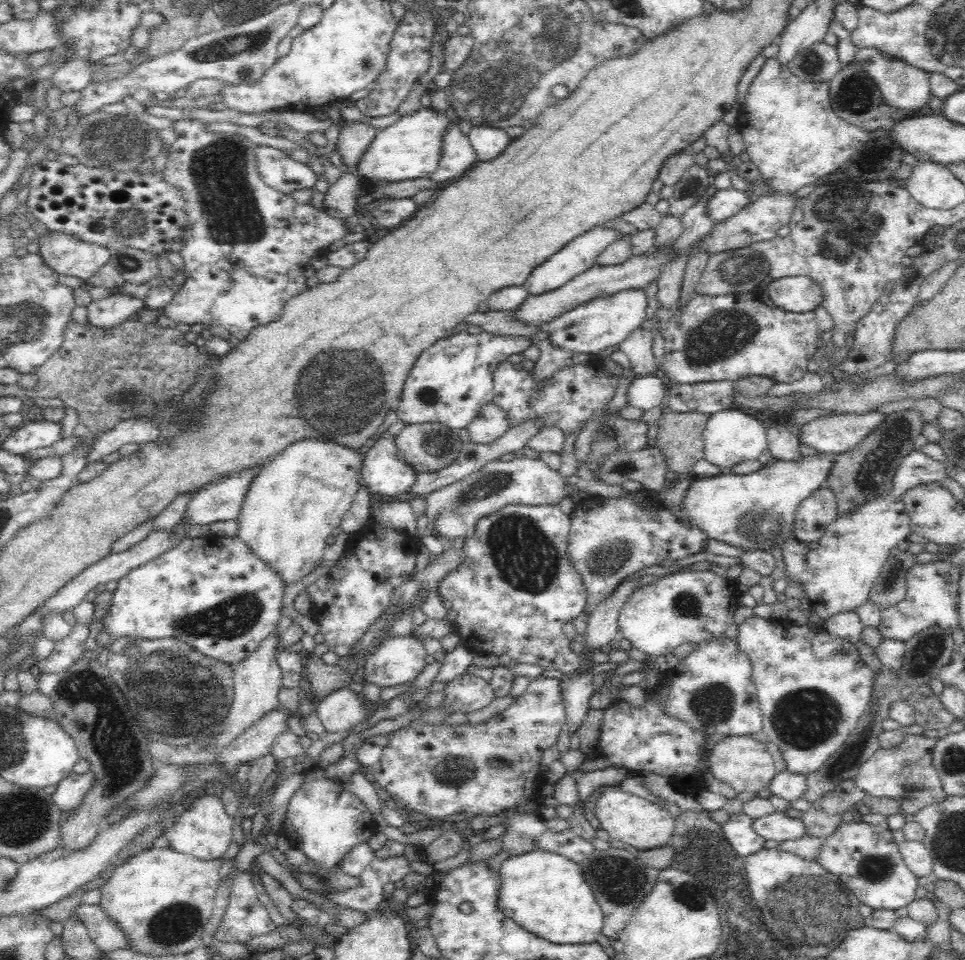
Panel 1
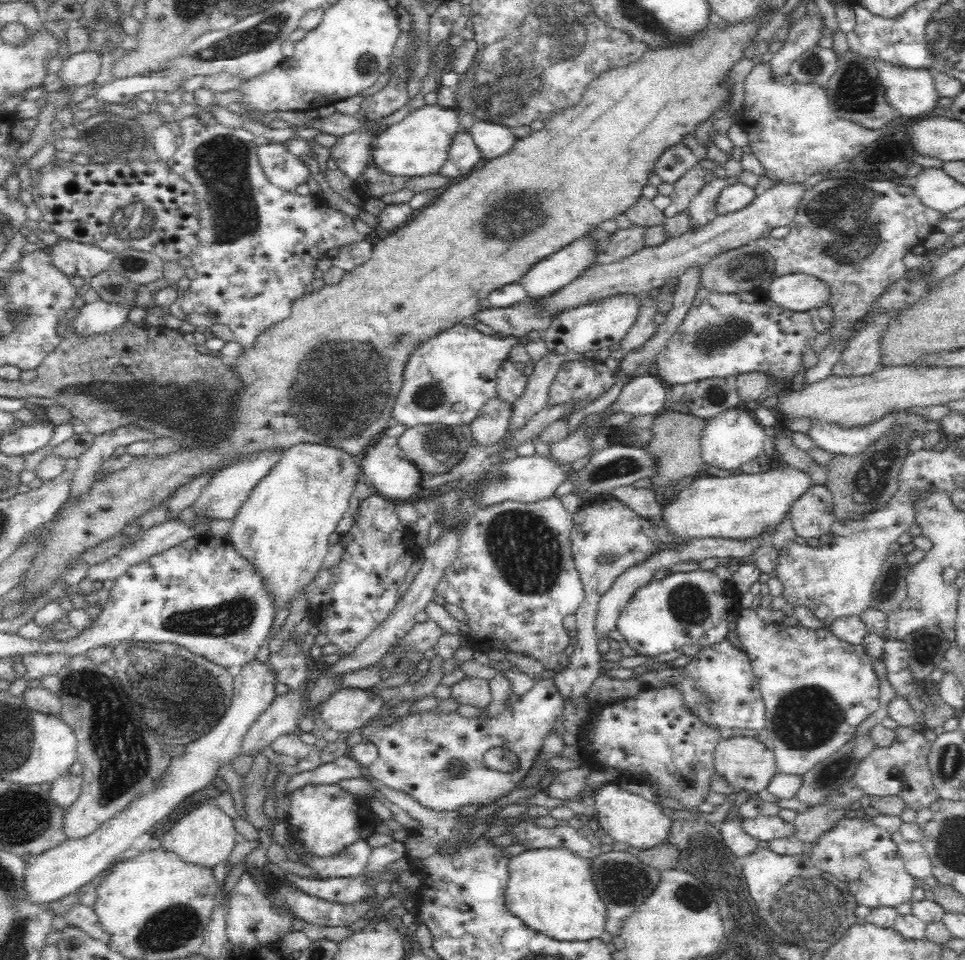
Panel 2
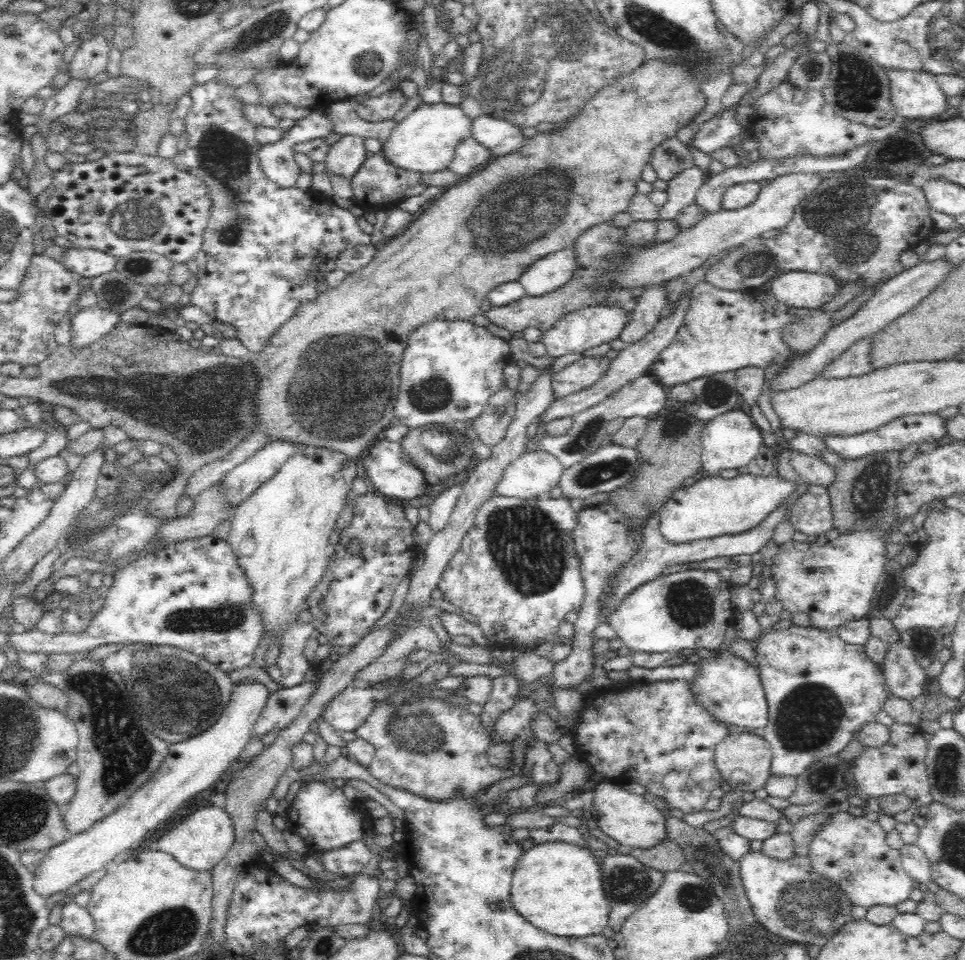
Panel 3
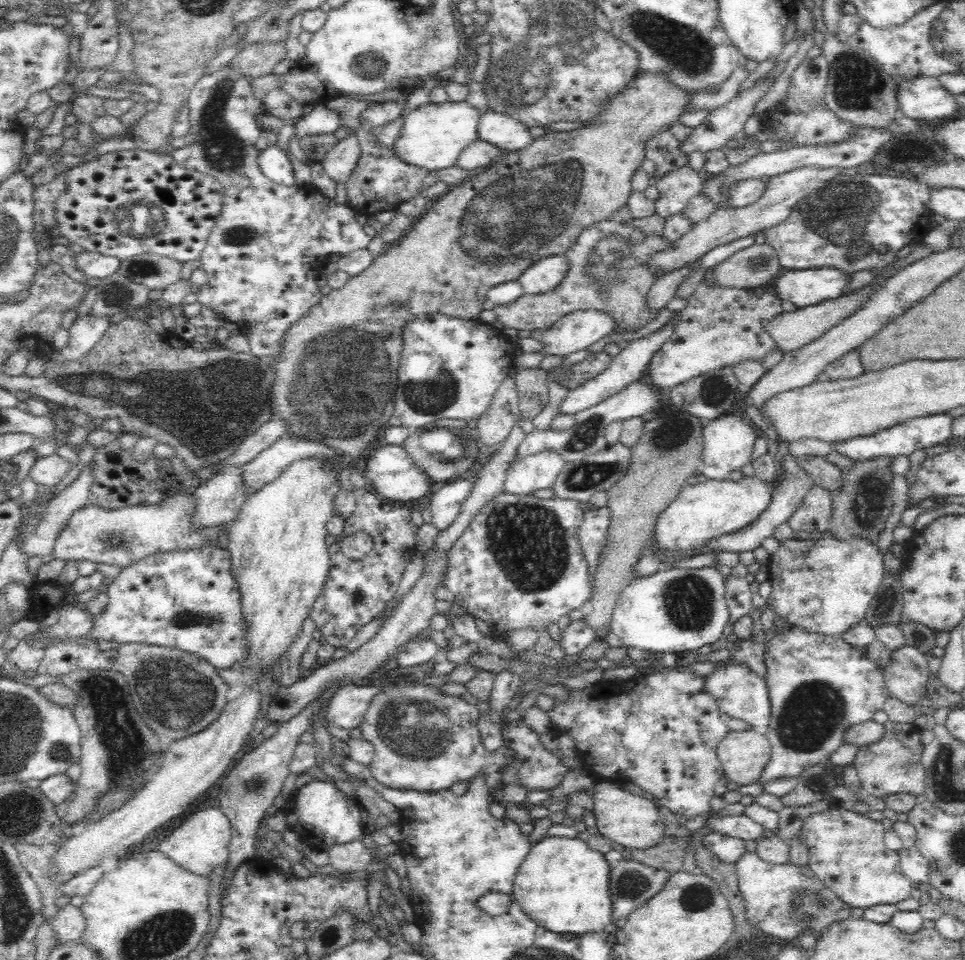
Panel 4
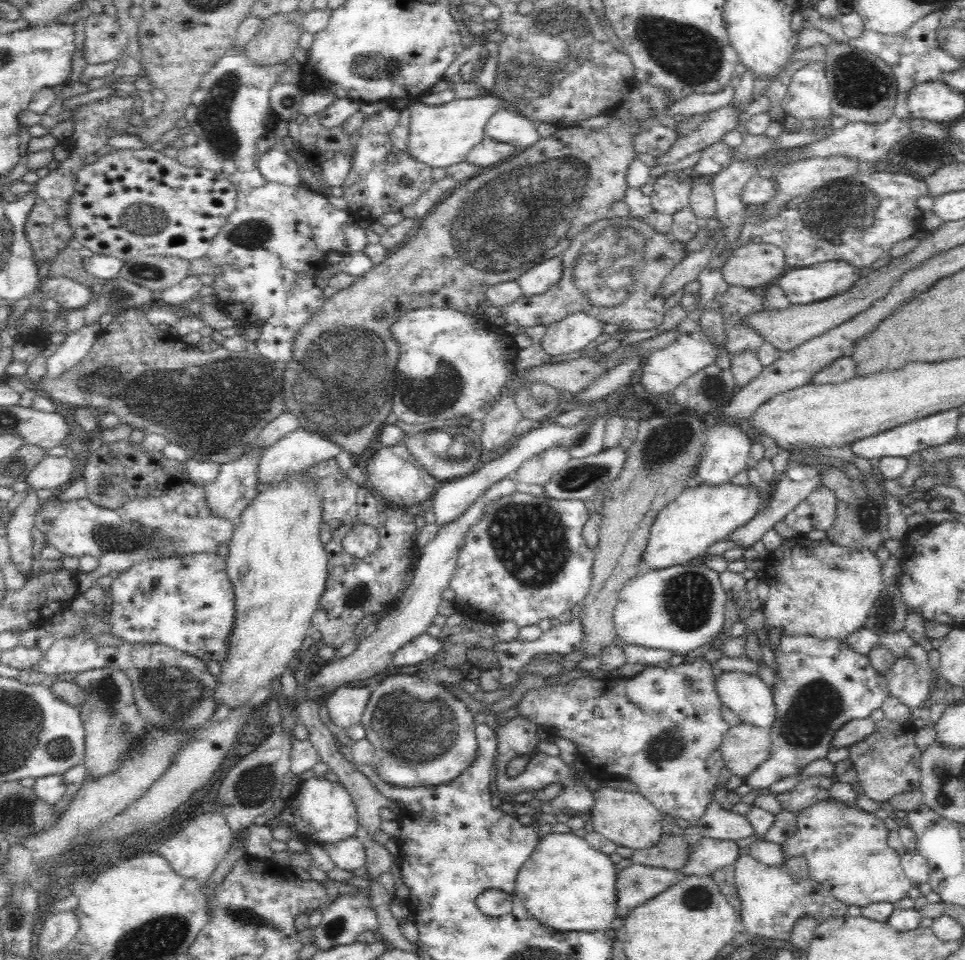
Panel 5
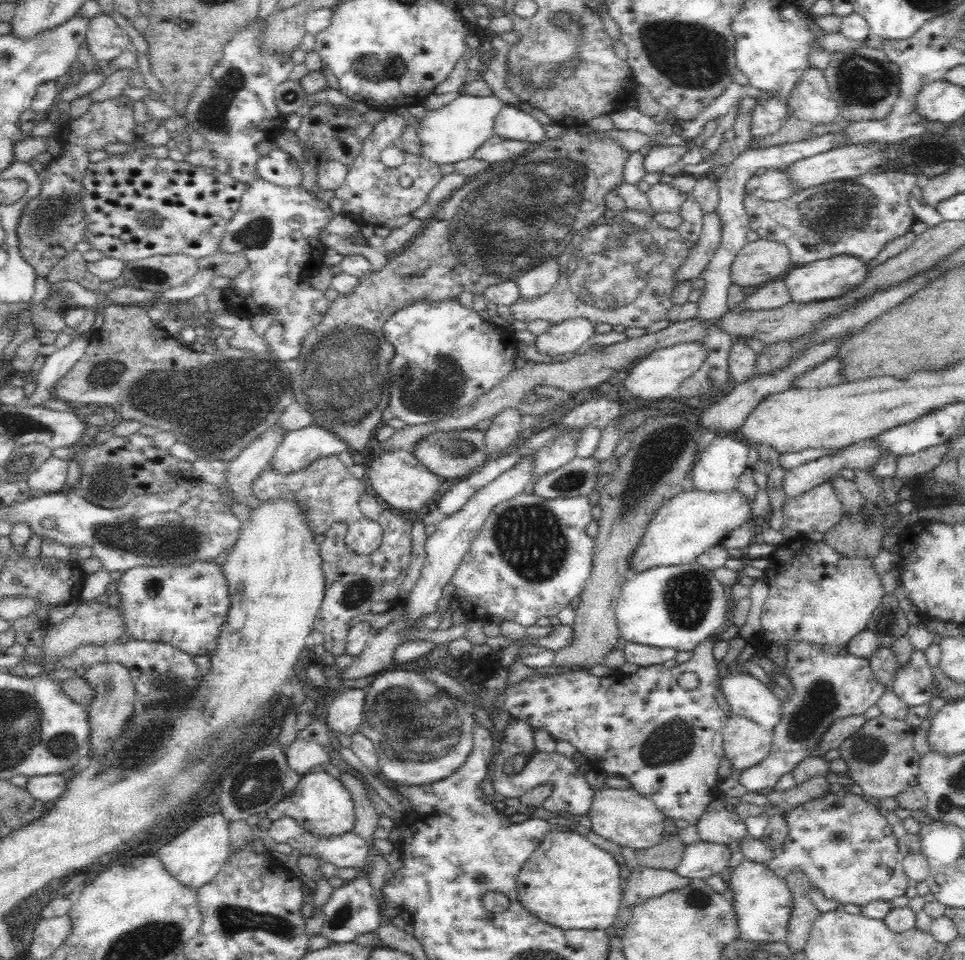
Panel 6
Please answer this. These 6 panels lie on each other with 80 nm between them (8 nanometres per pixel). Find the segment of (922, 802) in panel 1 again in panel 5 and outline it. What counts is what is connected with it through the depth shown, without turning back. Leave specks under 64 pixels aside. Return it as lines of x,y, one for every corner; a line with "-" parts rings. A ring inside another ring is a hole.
884,717
874,722
872,734
847,747
847,759
856,772
855,782
868,798
882,803
910,788
919,788
922,752
912,744
915,732
916,728
909,722
894,722

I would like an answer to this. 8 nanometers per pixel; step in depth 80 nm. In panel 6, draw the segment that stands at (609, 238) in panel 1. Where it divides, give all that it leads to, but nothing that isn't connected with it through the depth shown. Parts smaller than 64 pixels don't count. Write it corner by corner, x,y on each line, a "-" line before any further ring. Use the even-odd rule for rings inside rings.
549,259
526,274
521,274
520,278
514,280
518,285
519,296
531,299
546,294
557,283
559,272
558,259

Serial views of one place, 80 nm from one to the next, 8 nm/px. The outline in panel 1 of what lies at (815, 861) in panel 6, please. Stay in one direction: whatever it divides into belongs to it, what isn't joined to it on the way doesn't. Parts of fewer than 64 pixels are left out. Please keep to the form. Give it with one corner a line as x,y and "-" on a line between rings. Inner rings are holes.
864,821
842,822
838,828
824,840
824,844
818,854
814,856
814,861
820,863
826,871
838,875
838,878
853,891
855,897
870,906
872,909
888,908
898,910
902,906
915,899
918,877
908,869
899,851
899,844
893,838
893,831
880,825
866,823

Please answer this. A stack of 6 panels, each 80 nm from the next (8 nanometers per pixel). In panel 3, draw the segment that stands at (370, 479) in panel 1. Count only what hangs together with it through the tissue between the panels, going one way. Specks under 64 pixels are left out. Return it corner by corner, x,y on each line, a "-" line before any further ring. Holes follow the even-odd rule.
388,439
377,440
377,443
366,452
361,460
371,490
385,497
397,499
398,502
426,494
430,486
424,473
404,454
401,443
388,441

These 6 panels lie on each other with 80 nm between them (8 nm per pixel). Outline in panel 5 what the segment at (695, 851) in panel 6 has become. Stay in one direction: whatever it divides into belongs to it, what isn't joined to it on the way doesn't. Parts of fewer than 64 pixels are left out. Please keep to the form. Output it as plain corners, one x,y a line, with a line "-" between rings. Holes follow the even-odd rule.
700,838
689,846
687,860
678,870
682,875
711,876
713,872
734,864
738,858
738,846
732,840

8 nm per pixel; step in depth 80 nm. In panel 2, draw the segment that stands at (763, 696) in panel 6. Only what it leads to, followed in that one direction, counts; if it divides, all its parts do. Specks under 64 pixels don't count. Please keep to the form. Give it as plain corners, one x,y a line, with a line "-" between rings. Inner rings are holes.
726,639
709,647
701,647
698,655
691,657
690,663
683,669
684,678
675,687
682,693
689,712
716,728
750,728
750,730
756,731
765,727
766,708
764,700
762,693
760,693
757,676
754,674
750,659
744,650
735,648

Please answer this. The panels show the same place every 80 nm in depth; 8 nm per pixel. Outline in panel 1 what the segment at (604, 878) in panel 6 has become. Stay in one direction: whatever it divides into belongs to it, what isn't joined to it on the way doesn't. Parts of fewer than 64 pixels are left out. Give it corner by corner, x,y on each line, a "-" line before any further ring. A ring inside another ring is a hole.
548,850
508,857
499,868
498,908
528,932
556,944
588,944
600,938
604,913
584,882
581,863

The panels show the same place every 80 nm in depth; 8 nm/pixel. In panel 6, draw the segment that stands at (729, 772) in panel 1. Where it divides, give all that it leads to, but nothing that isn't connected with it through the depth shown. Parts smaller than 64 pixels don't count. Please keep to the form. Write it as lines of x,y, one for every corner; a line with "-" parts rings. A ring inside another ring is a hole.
731,712
722,734
724,754
736,770
746,771
770,754
772,731
749,718

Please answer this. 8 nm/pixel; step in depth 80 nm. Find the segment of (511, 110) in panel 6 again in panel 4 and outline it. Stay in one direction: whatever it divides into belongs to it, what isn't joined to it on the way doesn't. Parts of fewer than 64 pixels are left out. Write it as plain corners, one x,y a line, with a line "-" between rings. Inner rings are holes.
489,110
480,120
479,136
480,139
500,147
505,153
520,151
536,140
524,123
504,113

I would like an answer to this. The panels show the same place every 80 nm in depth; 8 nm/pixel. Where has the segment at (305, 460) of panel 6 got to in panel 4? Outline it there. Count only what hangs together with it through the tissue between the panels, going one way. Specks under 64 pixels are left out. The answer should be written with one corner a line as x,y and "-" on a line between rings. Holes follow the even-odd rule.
287,432
272,446
266,448
250,462
243,464
243,479
251,492
276,480
294,461
304,459
333,459
339,453
323,441
310,440

